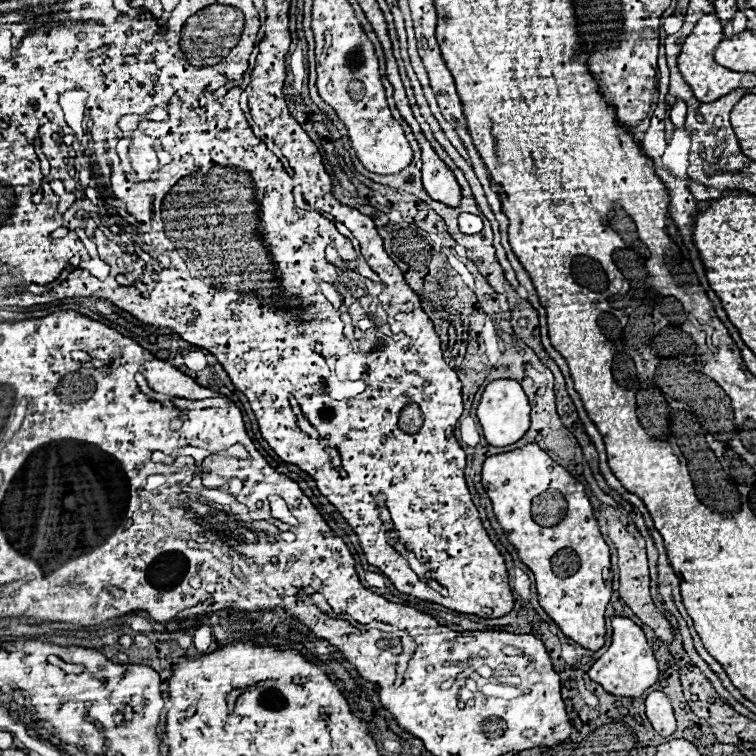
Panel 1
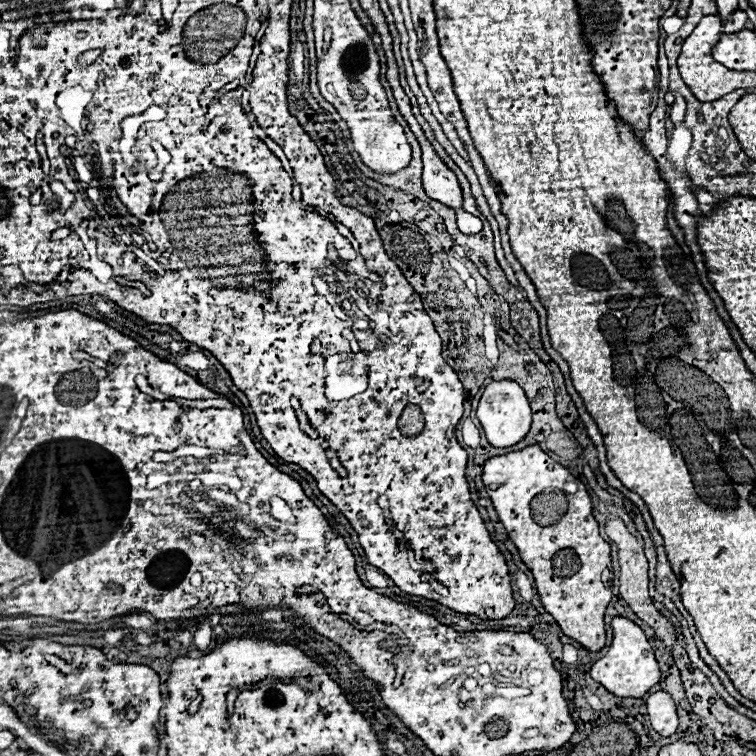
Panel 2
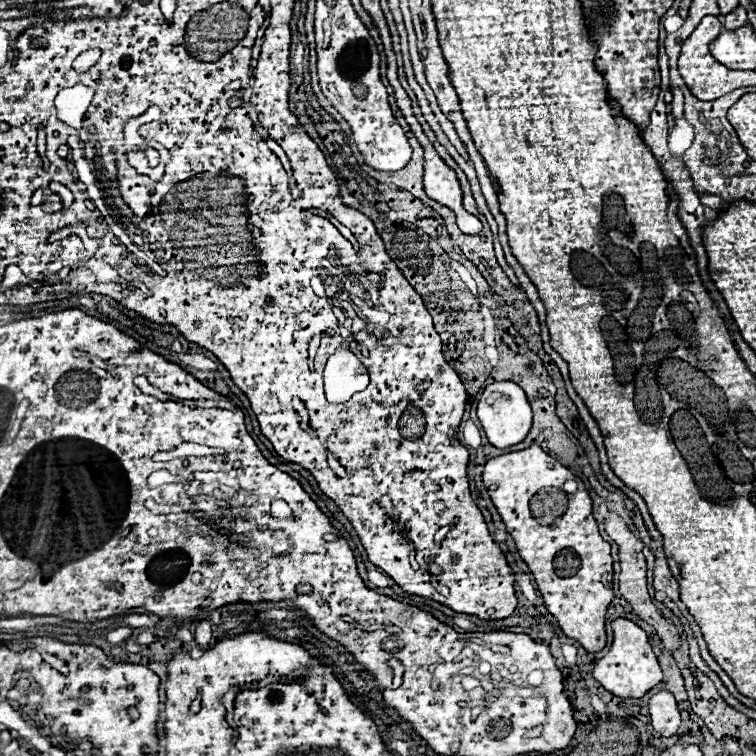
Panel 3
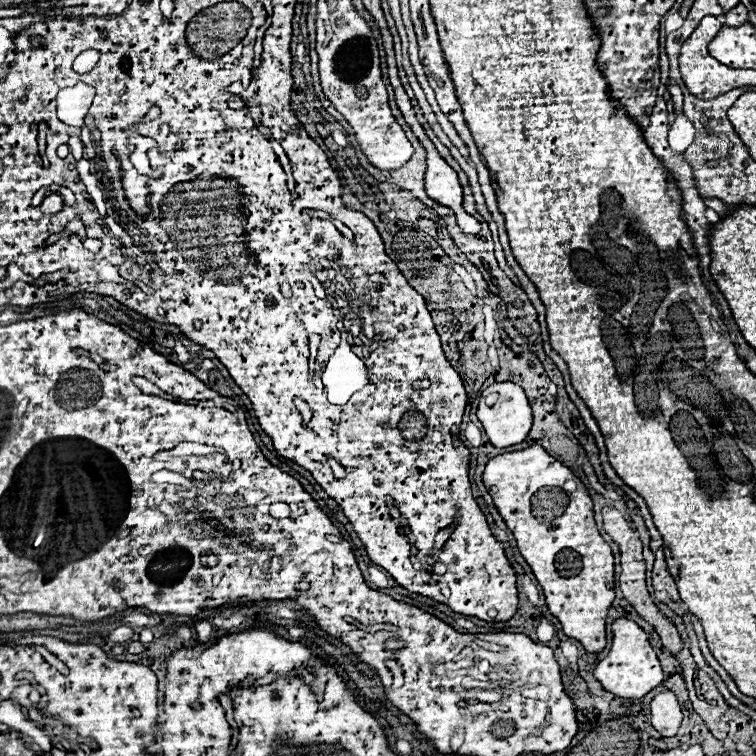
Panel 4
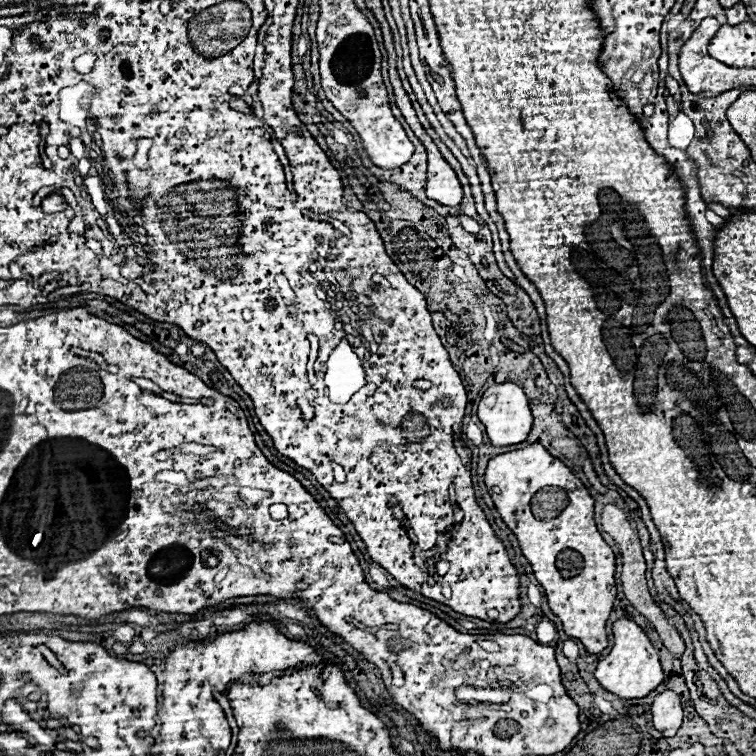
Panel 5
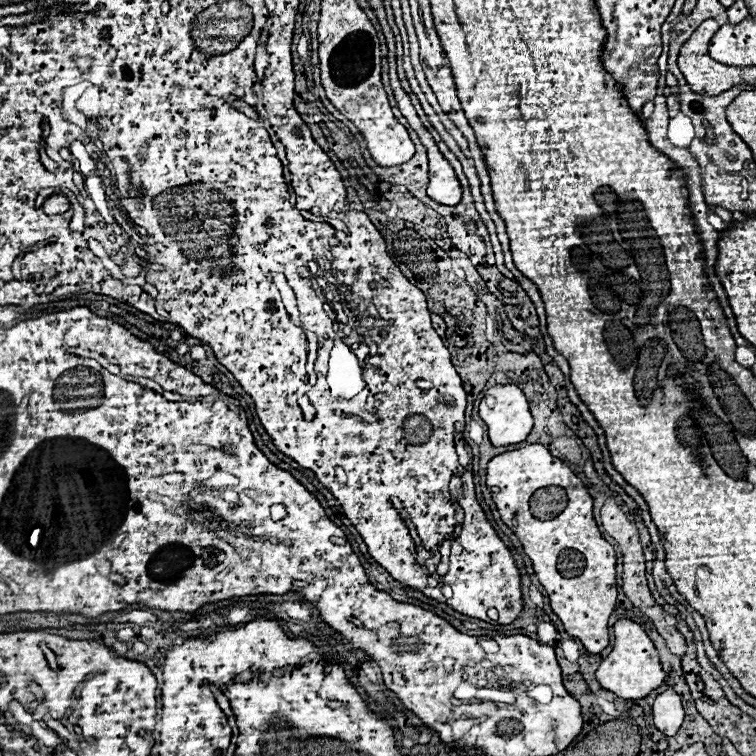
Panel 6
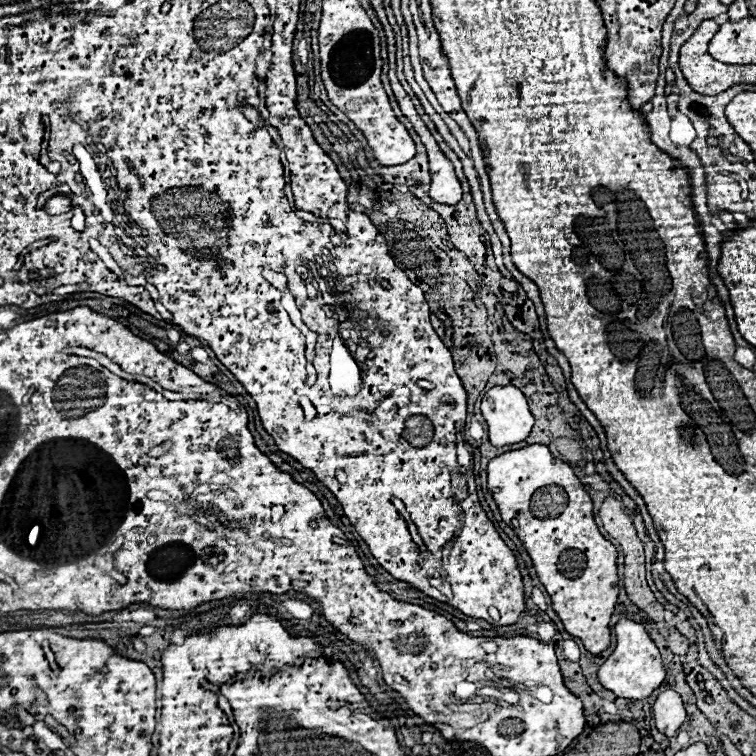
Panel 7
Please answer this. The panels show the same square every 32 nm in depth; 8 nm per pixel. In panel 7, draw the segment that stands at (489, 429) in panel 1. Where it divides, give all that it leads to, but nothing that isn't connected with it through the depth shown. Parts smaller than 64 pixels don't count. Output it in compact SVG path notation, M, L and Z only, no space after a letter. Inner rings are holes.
M512 384L490 388L482 398L480 412L490 428L492 446L508 446L526 440L534 424L526 396Z

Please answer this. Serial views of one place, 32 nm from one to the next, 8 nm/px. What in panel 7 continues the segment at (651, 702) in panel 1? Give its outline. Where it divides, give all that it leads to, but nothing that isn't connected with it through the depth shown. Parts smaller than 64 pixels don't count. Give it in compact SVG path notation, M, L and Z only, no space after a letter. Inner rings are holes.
M666 690L666 692L662 692L656 698L656 702L654 702L652 708L654 708L656 728L662 734L666 734L668 738L676 736L678 728L682 726L682 722L686 718L686 710L684 710L680 694L674 692L674 690Z

